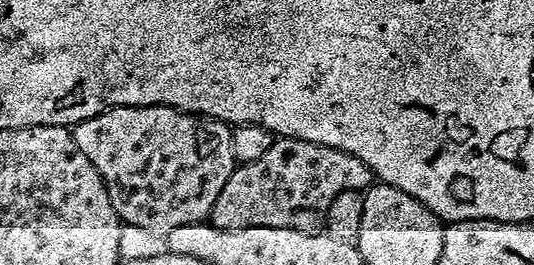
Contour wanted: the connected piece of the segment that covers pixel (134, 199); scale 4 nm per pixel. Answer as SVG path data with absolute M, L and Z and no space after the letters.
M170 105L106 107L99 115L72 126L71 132L79 151L83 151L95 171L99 171L118 218L126 225L147 227L147 231L162 235L175 227L204 222L223 183L227 183L235 168L230 126L212 117L172 109Z

